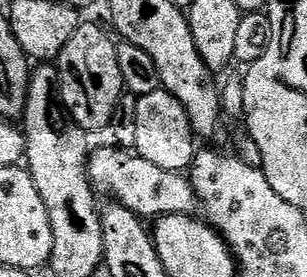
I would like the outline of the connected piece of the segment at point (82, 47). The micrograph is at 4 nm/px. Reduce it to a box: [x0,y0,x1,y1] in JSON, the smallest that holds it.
[56,23,124,134]

